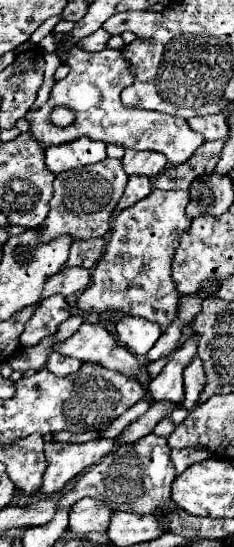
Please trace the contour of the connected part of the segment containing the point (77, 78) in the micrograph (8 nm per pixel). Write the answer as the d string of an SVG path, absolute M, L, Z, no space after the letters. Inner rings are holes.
M73 47L67 53L59 51L59 55L71 67L69 75L53 85L51 97L41 109L27 113L27 119L31 121L29 133L43 147L61 145L65 141L73 141L87 135L91 139L123 145L135 151L143 151L143 149L159 151L169 159L171 165L179 165L179 163L185 163L193 155L193 151L205 143L203 135L199 135L197 131L191 131L185 119L179 119L167 113L157 113L157 111L141 111L141 109L125 107L121 103L119 93L125 87L129 87L133 81L133 75L127 71L127 61L121 55L121 51L103 49L97 53L87 53L83 49ZM63 105L75 111L75 123L71 123L71 127L55 127L49 121L51 111Z

